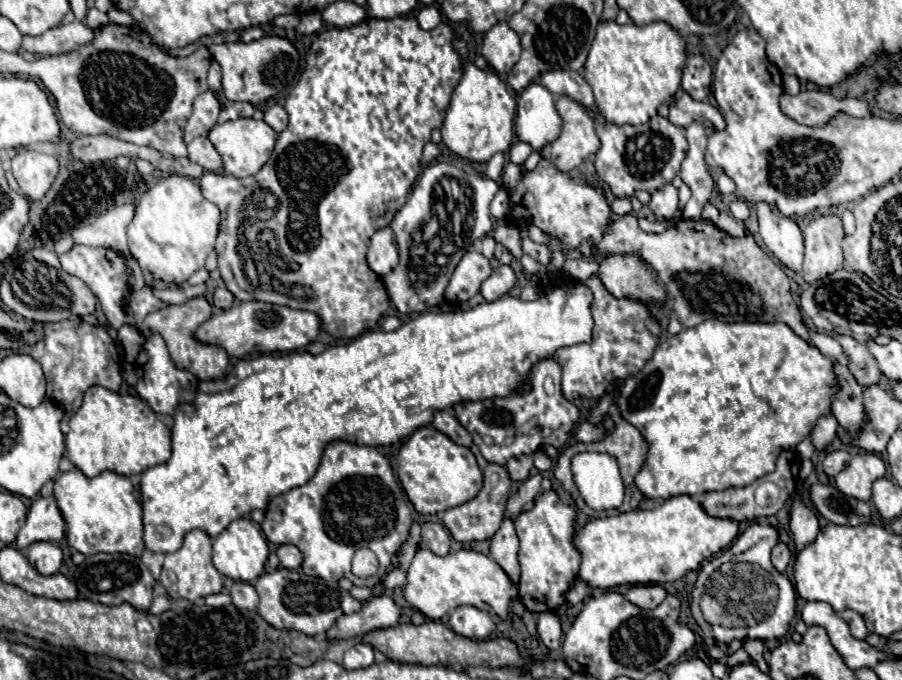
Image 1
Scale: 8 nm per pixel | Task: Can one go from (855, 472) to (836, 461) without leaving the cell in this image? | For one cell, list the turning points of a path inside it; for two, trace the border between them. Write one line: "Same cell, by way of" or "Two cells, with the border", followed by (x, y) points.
Two cells, with the border (833, 480), (838, 473), (841, 473), (848, 467), (851, 456)

